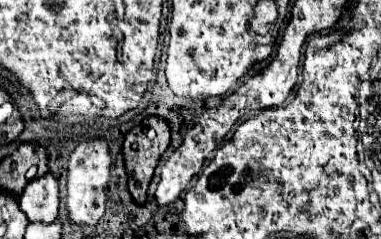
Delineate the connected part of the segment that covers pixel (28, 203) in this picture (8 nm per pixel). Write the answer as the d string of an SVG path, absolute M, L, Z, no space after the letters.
M49 171L43 179L27 183L19 197L19 205L29 221L55 221L59 215L59 179L55 173Z

